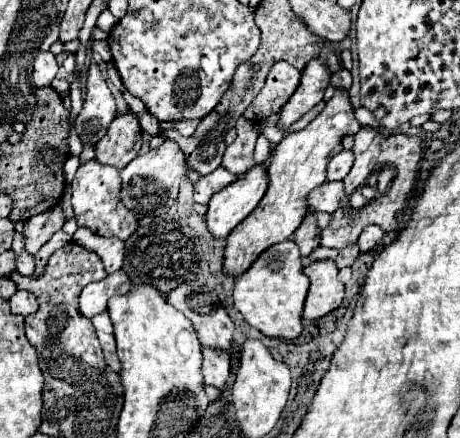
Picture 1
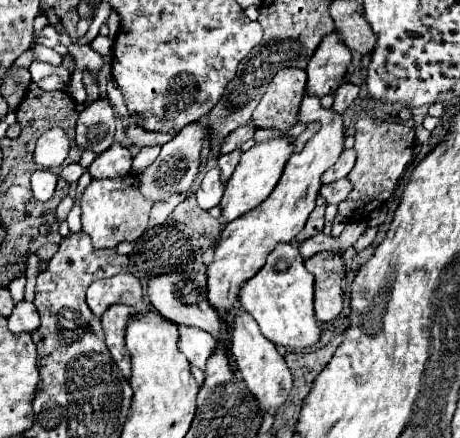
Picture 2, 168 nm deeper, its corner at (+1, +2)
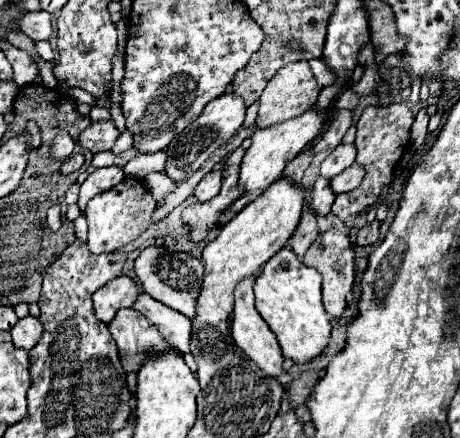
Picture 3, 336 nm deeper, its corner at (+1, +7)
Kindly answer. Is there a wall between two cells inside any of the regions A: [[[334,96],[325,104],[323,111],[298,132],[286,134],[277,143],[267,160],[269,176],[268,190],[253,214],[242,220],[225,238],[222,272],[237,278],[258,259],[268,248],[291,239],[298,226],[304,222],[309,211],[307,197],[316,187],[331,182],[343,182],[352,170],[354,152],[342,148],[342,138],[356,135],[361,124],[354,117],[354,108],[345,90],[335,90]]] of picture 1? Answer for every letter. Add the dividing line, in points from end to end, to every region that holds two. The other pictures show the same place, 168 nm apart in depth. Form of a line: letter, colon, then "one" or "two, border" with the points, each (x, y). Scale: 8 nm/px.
A: two, border (343, 150), (340, 150), (327, 163), (327, 179)

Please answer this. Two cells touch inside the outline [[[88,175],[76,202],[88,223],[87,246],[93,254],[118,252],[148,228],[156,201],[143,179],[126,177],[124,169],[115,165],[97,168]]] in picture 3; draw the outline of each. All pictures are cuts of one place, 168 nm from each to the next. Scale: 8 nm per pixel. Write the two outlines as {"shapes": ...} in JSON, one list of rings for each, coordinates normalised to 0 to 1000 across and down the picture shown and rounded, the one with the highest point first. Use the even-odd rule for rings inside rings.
{"shapes":[[[[250,377],[211,384],[191,400],[174,425],[172,454],[165,461],[174,486],[185,486],[193,457],[202,454],[204,447],[235,438],[239,429],[254,425],[274,404],[270,386],[263,388]]],[[[272,404],[235,438],[204,447],[189,466],[183,493],[191,509],[187,548],[193,573],[202,580],[257,575],[289,548],[298,548],[326,514],[339,459],[311,418],[311,409]]]]}

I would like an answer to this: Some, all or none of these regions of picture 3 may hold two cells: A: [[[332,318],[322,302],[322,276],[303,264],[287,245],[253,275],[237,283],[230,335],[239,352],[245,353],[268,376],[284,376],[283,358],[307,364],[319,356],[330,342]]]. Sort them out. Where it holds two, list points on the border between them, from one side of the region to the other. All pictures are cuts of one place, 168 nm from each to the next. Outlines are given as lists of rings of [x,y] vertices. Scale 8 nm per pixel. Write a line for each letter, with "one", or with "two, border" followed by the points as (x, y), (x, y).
A: two, border (259, 270), (259, 274), (253, 282), (254, 305), (274, 334), (280, 352), (284, 357)

